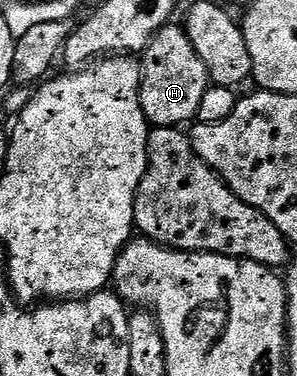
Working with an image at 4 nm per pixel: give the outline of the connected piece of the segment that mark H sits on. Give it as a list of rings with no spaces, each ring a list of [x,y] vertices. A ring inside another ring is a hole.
[[[171,22],[155,34],[153,42],[141,53],[142,109],[147,124],[155,128],[186,126],[197,117],[200,101],[212,81],[204,62],[199,58],[194,43],[185,27]]]

